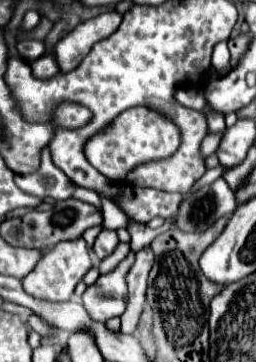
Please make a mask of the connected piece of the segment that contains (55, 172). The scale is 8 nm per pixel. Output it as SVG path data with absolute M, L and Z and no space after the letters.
M43 147L41 151L41 167L39 171L35 171L33 175L23 177L23 181L17 181L17 187L29 195L35 197L53 197L53 199L83 199L95 207L101 209L101 201L99 195L87 187L79 187L75 185L53 161L51 161L51 153L49 147Z

